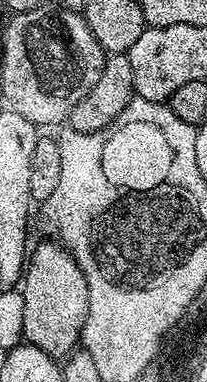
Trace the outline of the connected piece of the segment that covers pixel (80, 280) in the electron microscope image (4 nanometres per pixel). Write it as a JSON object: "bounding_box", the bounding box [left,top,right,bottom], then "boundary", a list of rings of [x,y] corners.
{"bounding_box":[20,241,90,359],"boundary":[[[55,241],[44,242],[31,251],[24,267],[20,292],[24,296],[23,339],[48,357],[65,359],[79,349],[82,329],[90,311],[88,280],[80,272],[67,248]]]}

